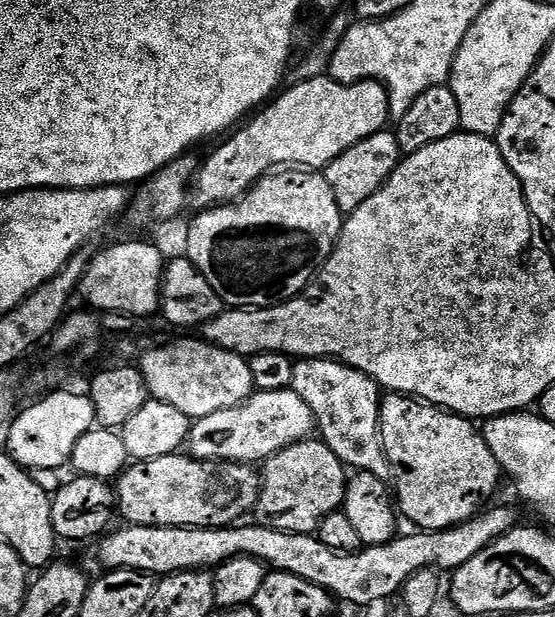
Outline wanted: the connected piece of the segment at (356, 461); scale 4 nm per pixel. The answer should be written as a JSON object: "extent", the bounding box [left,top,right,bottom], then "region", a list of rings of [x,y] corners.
{"extent":[293,357,390,479],"region":[[[307,357],[297,359],[293,362],[293,392],[311,407],[314,417],[317,418],[316,432],[320,440],[324,441],[335,455],[350,470],[358,473],[370,473],[376,477],[385,479],[390,476],[389,460],[383,451],[381,442],[381,398],[383,390],[377,382],[367,376],[363,371],[359,371],[350,365],[344,365],[343,362],[331,357]]]}

